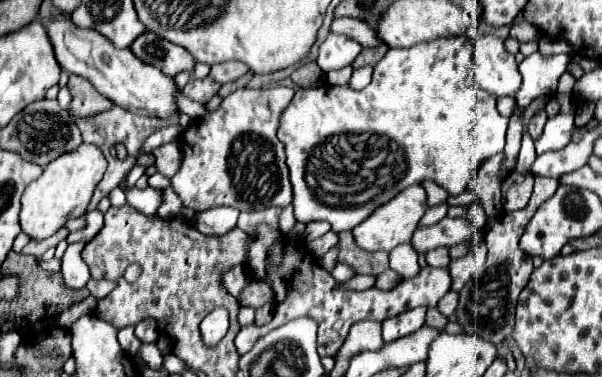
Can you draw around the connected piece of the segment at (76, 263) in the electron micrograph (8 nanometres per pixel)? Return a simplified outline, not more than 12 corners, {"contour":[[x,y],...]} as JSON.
{"contour":[[84,242],[68,244],[62,276],[70,288],[84,288],[90,270],[82,258]]}

